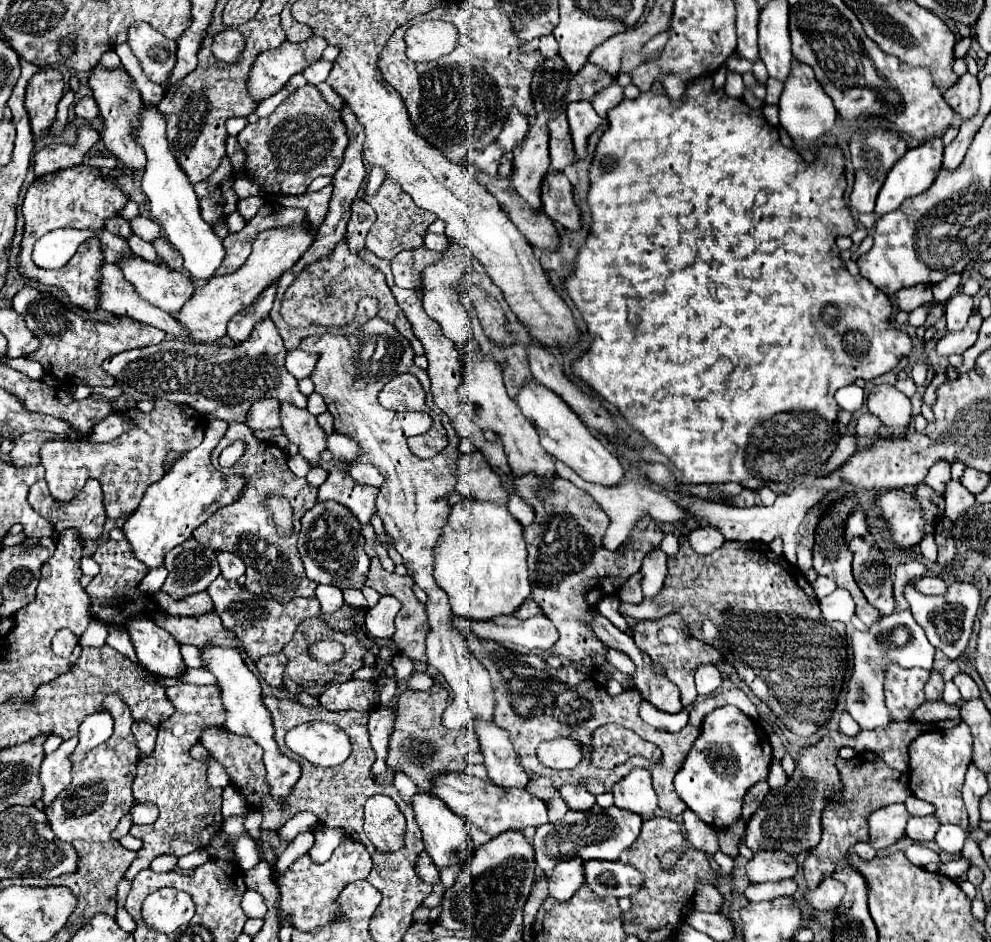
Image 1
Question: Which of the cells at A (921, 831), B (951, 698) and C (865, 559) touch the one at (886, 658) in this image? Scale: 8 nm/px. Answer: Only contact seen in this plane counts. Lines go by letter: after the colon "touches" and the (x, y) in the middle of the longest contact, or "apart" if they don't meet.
A: apart
B: apart
C: touches (887, 615)

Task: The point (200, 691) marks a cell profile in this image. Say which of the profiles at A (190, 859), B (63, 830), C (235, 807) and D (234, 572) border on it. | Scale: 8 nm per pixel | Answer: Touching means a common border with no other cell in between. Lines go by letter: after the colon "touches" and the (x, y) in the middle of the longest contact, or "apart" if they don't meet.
A: touches (190, 851)
B: touches (132, 781)
C: touches (221, 803)
D: apart

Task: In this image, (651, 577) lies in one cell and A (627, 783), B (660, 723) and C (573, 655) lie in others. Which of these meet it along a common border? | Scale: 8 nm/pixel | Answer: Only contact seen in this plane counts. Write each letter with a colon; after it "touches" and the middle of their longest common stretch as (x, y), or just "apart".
A: apart
B: apart
C: touches (646, 556)

